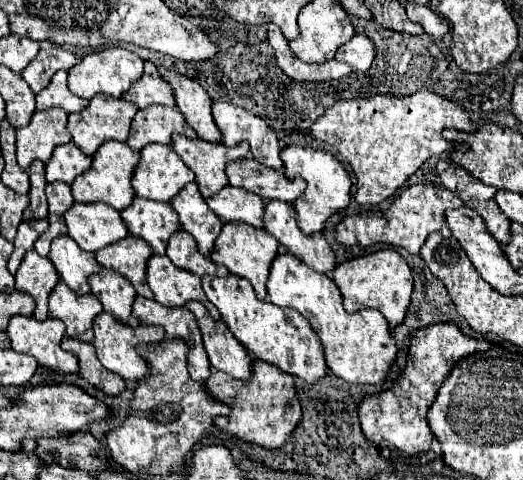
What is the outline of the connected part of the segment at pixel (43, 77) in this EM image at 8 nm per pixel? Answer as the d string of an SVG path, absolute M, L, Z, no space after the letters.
M56 44L42 48L38 56L24 68L22 78L28 82L28 86L38 94L42 88L50 84L50 78L58 70L68 70L76 64L76 56Z

